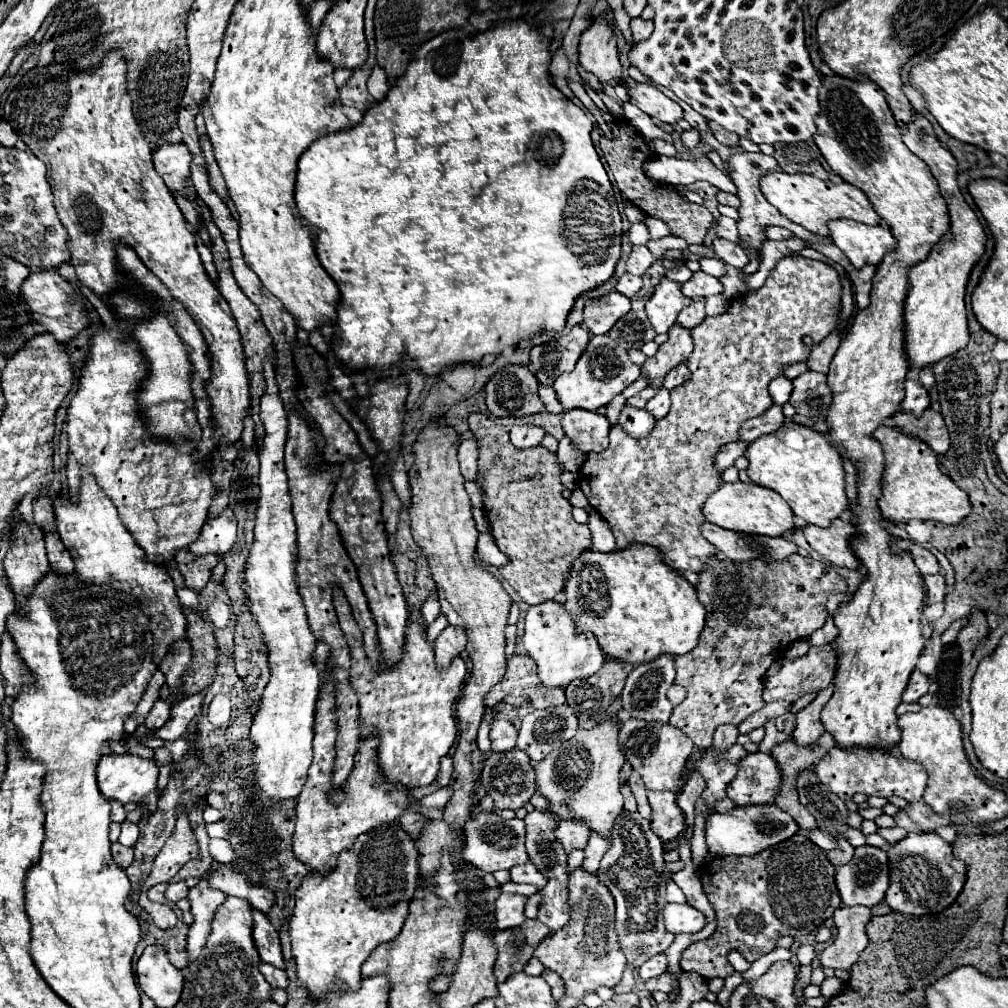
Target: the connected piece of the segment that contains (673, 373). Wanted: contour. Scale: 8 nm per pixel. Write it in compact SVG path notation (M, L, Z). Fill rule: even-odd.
M678 364L676 368L672 368L670 370L670 374L666 374L664 376L664 386L670 390L670 388L676 388L676 386L680 386L684 380L688 380L688 368L684 366L684 364Z

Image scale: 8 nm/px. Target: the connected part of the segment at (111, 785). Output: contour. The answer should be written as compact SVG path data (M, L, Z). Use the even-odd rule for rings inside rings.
M104 754L96 766L96 780L98 780L98 788L104 794L104 798L108 800L114 798L122 804L148 800L150 812L156 810L156 802L158 802L156 778L158 778L158 766L152 760L146 760L134 754Z

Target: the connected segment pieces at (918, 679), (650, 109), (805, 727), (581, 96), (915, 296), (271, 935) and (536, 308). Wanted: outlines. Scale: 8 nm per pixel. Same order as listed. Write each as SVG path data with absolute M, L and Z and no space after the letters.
M914 670L910 676L910 682L904 690L902 702L918 702L920 696L924 696L928 692L928 676L924 676L920 670Z
M636 84L630 88L630 102L636 104L644 114L666 124L676 124L682 118L682 108L658 88L648 84Z
M832 688L830 690L824 690L820 692L806 708L802 708L798 714L796 714L796 730L792 734L792 740L798 744L798 746L810 746L810 744L816 744L816 740L826 732L822 720L820 720L820 712L822 708L826 706L828 698L832 694Z
M570 81L568 83L570 89L574 92L575 96L583 103L583 105L591 112L594 116L597 125L604 132L605 136L608 138L612 138L612 131L610 127L605 122L600 110L588 96L584 86L575 81Z
M916 114L912 122L906 126L902 134L902 142L920 156L932 176L938 182L938 190L948 204L950 230L944 234L930 250L928 258L910 266L908 270L908 294L904 300L904 352L912 370L930 368L938 360L954 354L956 350L968 344L968 324L966 324L966 304L964 304L964 288L968 282L968 274L972 266L980 260L984 252L986 234L974 214L974 210L966 204L958 182L956 182L956 160L954 156L938 142L932 124Z
M252 910L252 918L254 918L252 938L256 942L256 948L258 948L260 958L264 962L268 962L268 964L274 964L278 968L284 968L284 958L282 958L282 952L280 952L278 932L274 930L274 926L270 924L270 920L266 918L264 912Z
M502 20L498 22L494 28L486 30L486 32L480 32L472 38L462 38L460 40L460 32L456 30L446 30L438 36L434 36L430 42L426 42L418 52L416 56L408 62L408 68L406 72L396 80L396 84L388 90L386 98L378 104L374 104L372 108L368 108L364 112L364 120L360 124L356 124L354 128L350 128L350 132L334 132L334 134L328 134L328 136L322 136L318 140L314 140L310 144L310 148L300 156L298 160L298 178L296 178L296 206L300 210L300 216L302 216L302 222L314 230L316 234L316 254L324 266L324 270L334 278L334 282L338 284L340 288L340 304L338 304L338 328L342 332L338 332L338 338L336 342L330 344L330 348L334 350L338 362L342 366L346 366L348 370L362 370L366 366L376 366L376 368L382 368L382 366L390 366L394 362L400 360L400 356L404 360L414 360L414 368L422 370L424 374L440 374L446 366L450 364L460 364L460 362L470 362L470 360L480 360L484 354L494 354L498 356L506 346L516 346L518 342L522 342L524 338L532 338L538 330L550 330L550 332L560 332L566 324L566 316L570 312L570 308L574 306L574 300L576 296L580 296L582 292L606 282L612 272L614 272L614 266L620 258L620 242L622 242L622 218L620 218L620 212L618 212L618 206L616 206L616 198L614 198L614 188L608 180L608 174L598 158L598 152L592 144L592 138L590 138L590 130L594 124L590 124L590 118L584 114L582 108L578 108L576 104L572 104L552 82L550 82L550 74L548 74L548 66L550 66L550 60L552 60L552 50L550 50L550 38L542 34L542 30L528 22L528 20Z

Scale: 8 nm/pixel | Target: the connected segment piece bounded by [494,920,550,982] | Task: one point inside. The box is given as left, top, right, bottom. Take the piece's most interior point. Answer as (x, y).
(515, 947)

